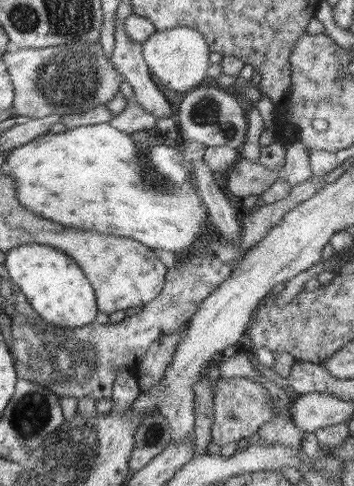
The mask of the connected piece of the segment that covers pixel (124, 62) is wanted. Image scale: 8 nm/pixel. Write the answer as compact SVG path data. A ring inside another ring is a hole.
M117 18L115 24L115 49L108 52L114 69L131 84L135 95L134 101L147 113L156 118L171 117L173 107L151 78L152 73L143 58L142 44L131 41L125 34L123 20Z

